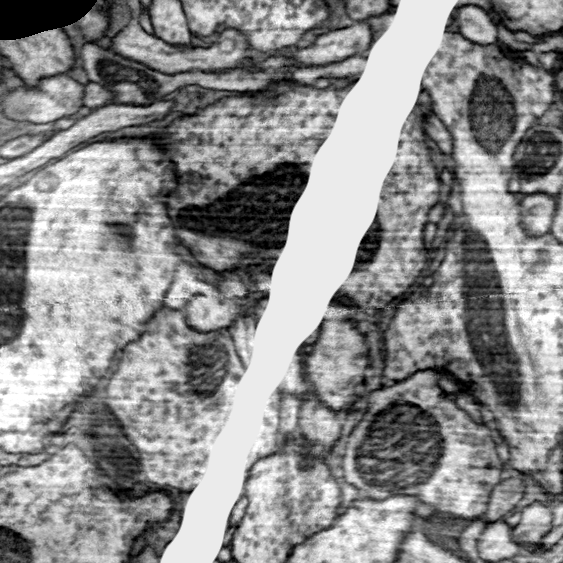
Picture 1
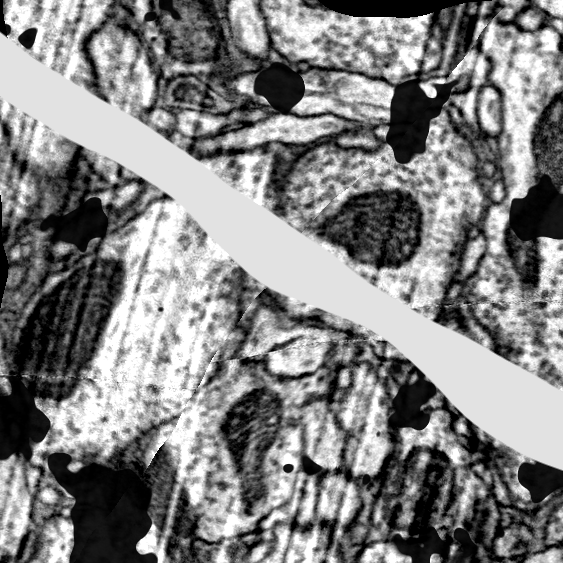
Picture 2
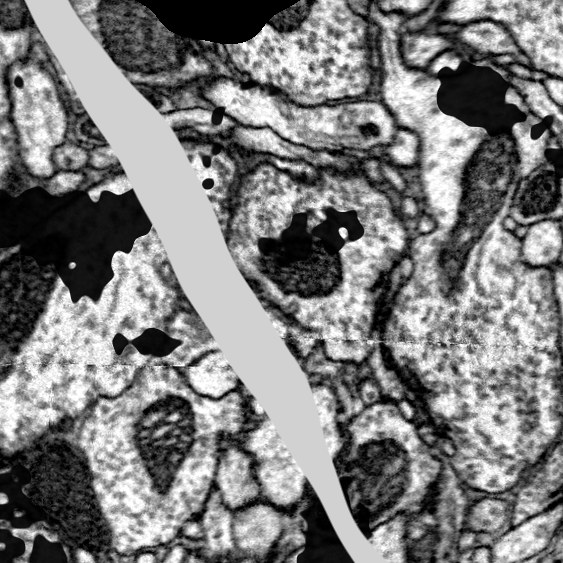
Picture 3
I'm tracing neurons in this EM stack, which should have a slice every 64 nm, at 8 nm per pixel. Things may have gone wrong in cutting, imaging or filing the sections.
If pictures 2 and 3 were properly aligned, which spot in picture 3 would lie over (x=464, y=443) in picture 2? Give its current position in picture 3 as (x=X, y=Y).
(x=418, y=431)

